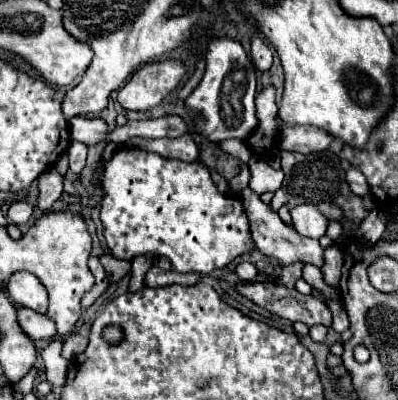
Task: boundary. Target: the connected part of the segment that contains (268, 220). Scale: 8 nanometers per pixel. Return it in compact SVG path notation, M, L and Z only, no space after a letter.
M246 189L246 195L242 196L242 203L246 216L250 220L250 232L252 232L252 238L254 238L254 244L256 248L270 256L270 258L276 258L282 266L290 266L290 264L314 264L320 268L322 264L322 246L318 244L318 240L312 240L312 238L306 238L306 236L300 236L290 224L282 222L282 218L278 216L278 212L272 212L270 204L264 204L260 200L260 196L250 189Z

